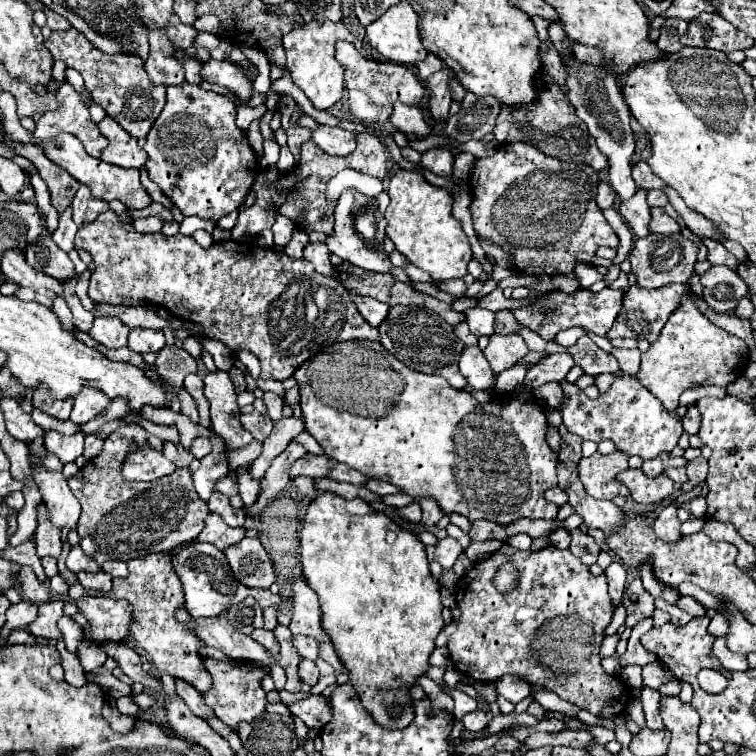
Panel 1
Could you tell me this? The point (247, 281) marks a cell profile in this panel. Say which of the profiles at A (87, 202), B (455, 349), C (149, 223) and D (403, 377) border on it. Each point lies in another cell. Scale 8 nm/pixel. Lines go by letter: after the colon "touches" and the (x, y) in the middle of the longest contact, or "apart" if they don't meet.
A: touches (95, 219)
B: touches (379, 334)
C: touches (142, 233)
D: touches (358, 339)

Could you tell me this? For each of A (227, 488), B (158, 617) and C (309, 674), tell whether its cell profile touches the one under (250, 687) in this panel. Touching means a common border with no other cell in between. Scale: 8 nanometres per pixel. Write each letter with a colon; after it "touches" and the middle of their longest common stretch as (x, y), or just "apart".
A: apart
B: touches (210, 675)
C: apart

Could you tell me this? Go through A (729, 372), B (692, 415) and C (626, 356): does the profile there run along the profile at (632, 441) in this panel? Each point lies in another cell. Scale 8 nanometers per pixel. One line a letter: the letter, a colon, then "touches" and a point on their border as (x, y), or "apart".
A: touches (654, 395)
B: touches (681, 425)
C: touches (628, 375)

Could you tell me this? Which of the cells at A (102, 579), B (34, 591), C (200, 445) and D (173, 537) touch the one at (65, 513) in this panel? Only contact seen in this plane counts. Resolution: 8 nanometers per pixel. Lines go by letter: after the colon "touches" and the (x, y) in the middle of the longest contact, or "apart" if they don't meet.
A: apart
B: apart
C: apart
D: touches (76, 499)

